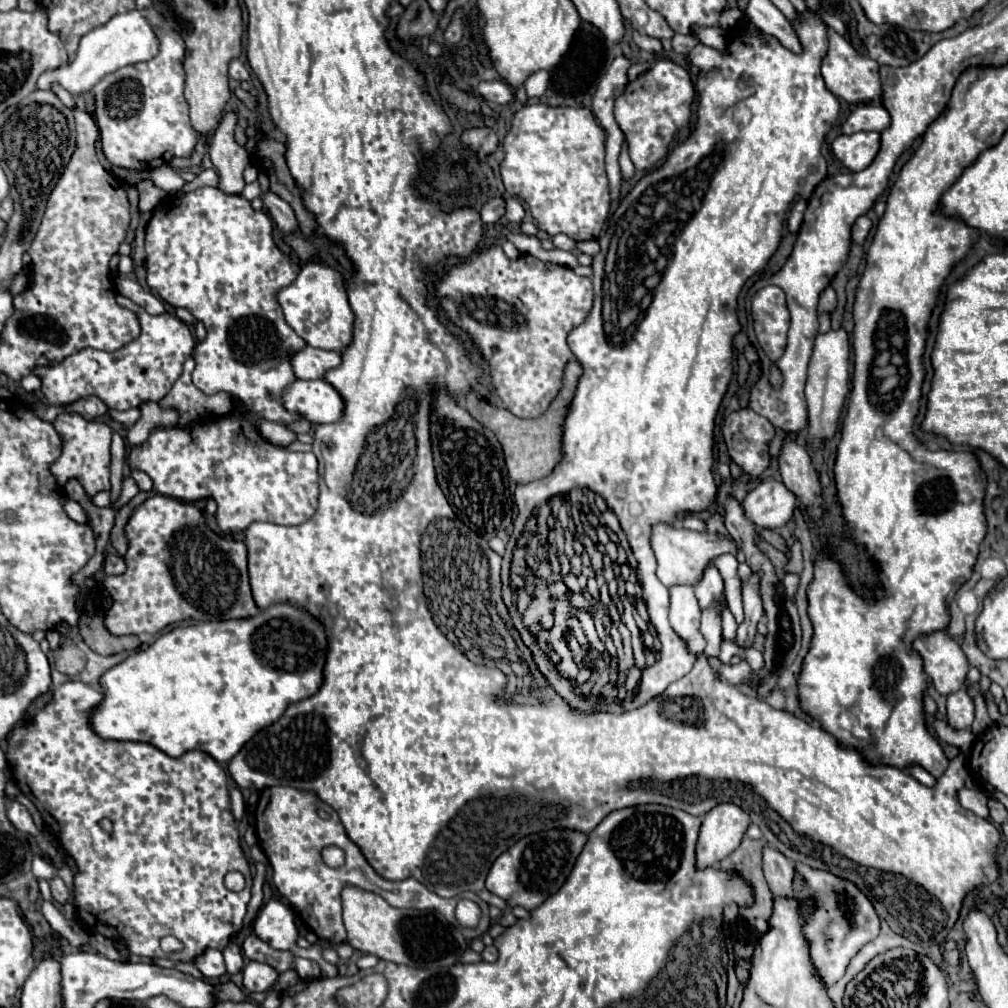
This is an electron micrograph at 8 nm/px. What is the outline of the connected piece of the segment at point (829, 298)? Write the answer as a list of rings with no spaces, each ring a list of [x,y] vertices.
[[[826,288],[822,294],[820,294],[820,304],[818,304],[818,310],[820,312],[832,312],[836,308],[836,292],[834,288]]]

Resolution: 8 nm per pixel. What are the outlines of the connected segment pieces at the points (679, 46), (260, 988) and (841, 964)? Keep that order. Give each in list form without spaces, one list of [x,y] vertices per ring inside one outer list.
[[[674,34],[674,38],[672,38],[672,48],[674,48],[674,52],[680,52],[680,54],[688,54],[696,44],[698,44],[698,40],[690,34],[688,36]]]
[[[248,962],[242,974],[244,974],[244,990],[248,992],[266,992],[278,978],[278,972],[272,966],[260,962]]]
[[[796,864],[794,896],[804,900],[818,900],[818,908],[804,926],[804,936],[810,944],[810,958],[826,986],[832,986],[846,972],[850,958],[880,932],[880,920],[870,900],[848,880],[842,880],[830,872],[814,870],[804,864]]]

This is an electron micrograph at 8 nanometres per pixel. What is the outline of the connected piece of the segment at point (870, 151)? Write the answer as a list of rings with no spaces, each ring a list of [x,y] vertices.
[[[856,132],[856,134],[842,134],[832,142],[834,156],[850,170],[860,172],[864,170],[880,150],[880,134],[878,132]]]

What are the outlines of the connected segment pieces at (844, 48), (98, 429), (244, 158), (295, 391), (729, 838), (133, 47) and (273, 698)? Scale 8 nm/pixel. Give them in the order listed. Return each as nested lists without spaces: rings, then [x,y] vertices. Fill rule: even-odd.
[[[830,28],[830,48],[828,54],[822,60],[822,76],[826,86],[840,98],[848,100],[848,102],[872,102],[872,104],[880,104],[880,78],[878,78],[878,64],[868,58],[858,54],[842,36],[838,36],[832,28]],[[876,72],[876,74],[874,74]]]
[[[60,414],[54,422],[56,432],[62,438],[62,454],[56,462],[50,464],[50,472],[54,474],[56,482],[64,486],[66,478],[76,478],[88,496],[94,496],[100,490],[110,491],[110,440],[112,430],[102,426],[102,422],[84,420],[78,414]]]
[[[228,112],[220,126],[216,128],[210,144],[208,154],[212,164],[220,174],[220,190],[226,194],[240,194],[244,188],[242,172],[250,162],[248,152],[234,142],[234,128],[236,128],[236,114]]]
[[[296,380],[282,392],[282,406],[310,424],[336,422],[344,402],[326,380]]]
[[[718,804],[702,818],[702,828],[696,846],[696,868],[716,866],[732,854],[750,824],[750,816],[736,804]]]
[[[130,10],[124,14],[116,14],[110,22],[90,30],[80,40],[76,58],[72,62],[58,66],[54,70],[46,70],[38,78],[38,88],[50,90],[52,84],[58,82],[72,96],[90,92],[106,74],[112,74],[114,70],[122,66],[130,66],[130,64],[146,62],[154,58],[158,54],[158,38],[154,34],[154,28],[162,24],[164,24],[164,18],[156,10]]]
[[[272,604],[270,608],[262,610],[260,614],[256,614],[254,618],[246,618],[246,620],[222,620],[222,622],[200,622],[194,626],[186,626],[186,628],[174,628],[172,632],[160,636],[154,644],[150,644],[144,650],[138,650],[134,654],[130,654],[124,662],[116,664],[114,668],[110,668],[106,674],[102,674],[100,678],[100,686],[104,688],[104,698],[102,702],[92,710],[90,714],[90,726],[92,730],[104,738],[104,740],[120,740],[120,742],[146,742],[152,744],[154,748],[162,750],[164,754],[172,756],[172,758],[180,758],[184,752],[188,750],[202,750],[208,752],[216,762],[224,764],[228,760],[232,760],[236,756],[236,752],[262,728],[274,724],[284,710],[294,704],[300,702],[304,698],[310,698],[312,694],[318,692],[318,688],[322,686],[322,670],[324,670],[324,662],[326,662],[326,652],[328,652],[328,638],[324,634],[322,624],[312,618],[306,610],[300,610],[296,606],[290,604]]]

